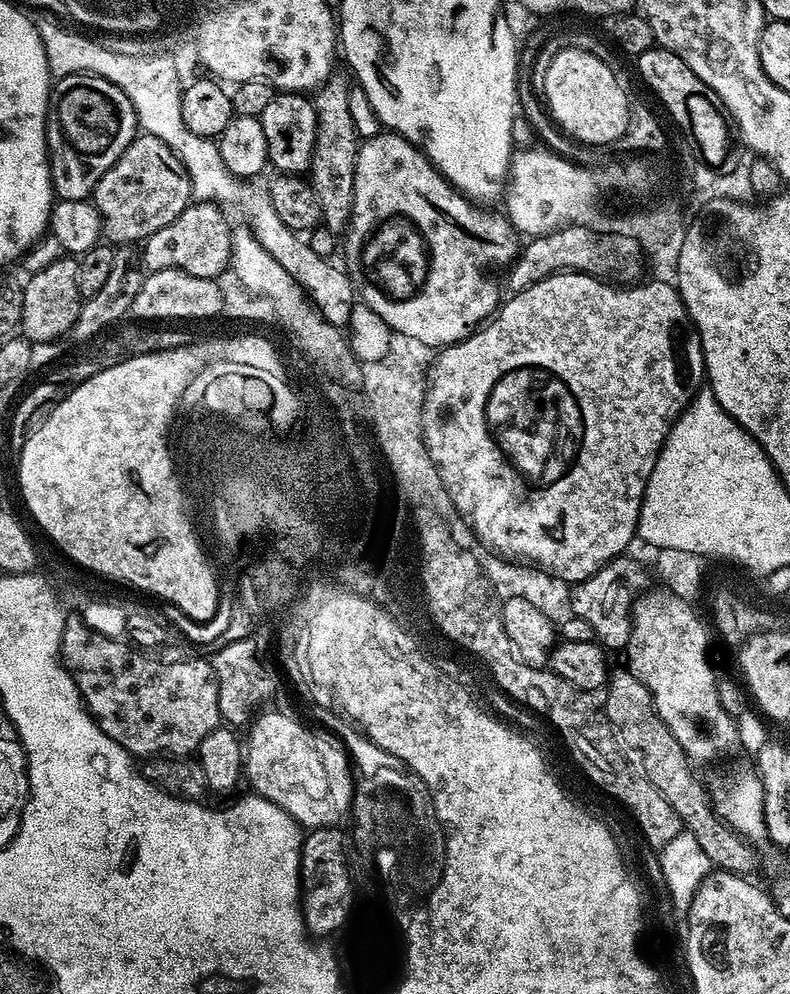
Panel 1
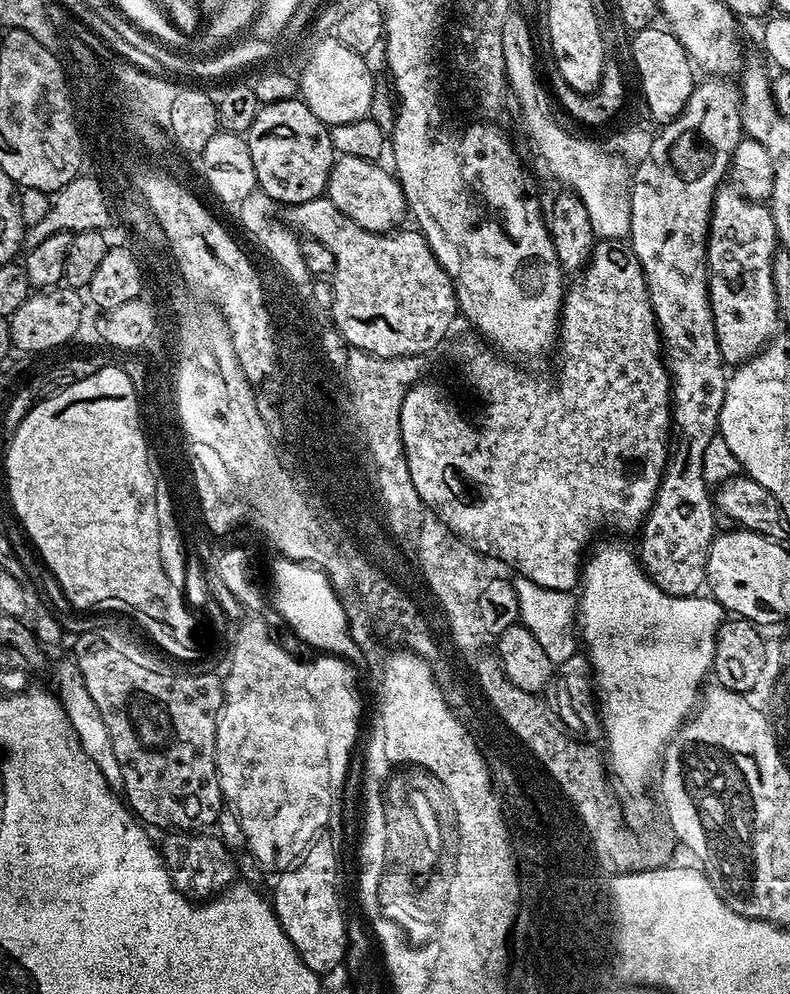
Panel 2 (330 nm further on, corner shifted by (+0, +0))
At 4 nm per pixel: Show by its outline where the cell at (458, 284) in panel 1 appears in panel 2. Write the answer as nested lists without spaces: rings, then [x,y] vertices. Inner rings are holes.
[[[340,156],[333,163],[326,189],[327,199],[331,200],[334,206],[338,206],[338,210],[342,210],[346,218],[358,222],[358,226],[371,232],[390,232],[399,229],[408,212],[400,181],[382,165],[383,163],[366,158]]]

